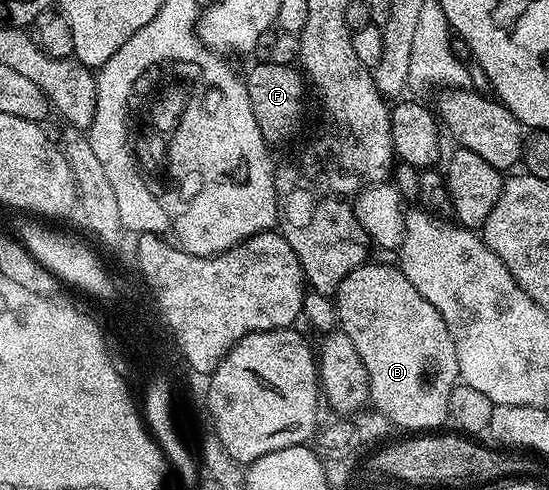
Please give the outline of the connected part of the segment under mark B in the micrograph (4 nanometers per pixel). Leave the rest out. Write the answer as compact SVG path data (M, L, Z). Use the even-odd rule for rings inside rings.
M361 264L338 286L335 293L336 323L340 331L355 342L355 350L359 350L359 358L363 358L363 366L367 366L369 379L369 398L372 407L382 412L389 419L390 425L409 430L437 430L441 423L449 420L449 399L451 390L459 382L459 358L455 354L455 342L451 338L451 330L447 330L447 322L407 282L400 267L389 264Z

